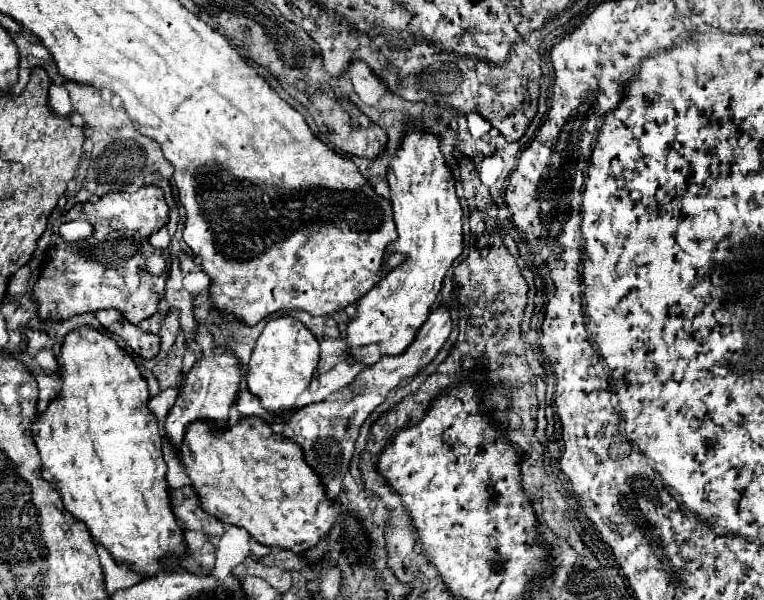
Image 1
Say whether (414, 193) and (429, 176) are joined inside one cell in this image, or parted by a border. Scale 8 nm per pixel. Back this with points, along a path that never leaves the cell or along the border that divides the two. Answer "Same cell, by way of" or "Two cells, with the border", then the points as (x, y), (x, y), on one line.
Same cell, by way of (425, 185)

